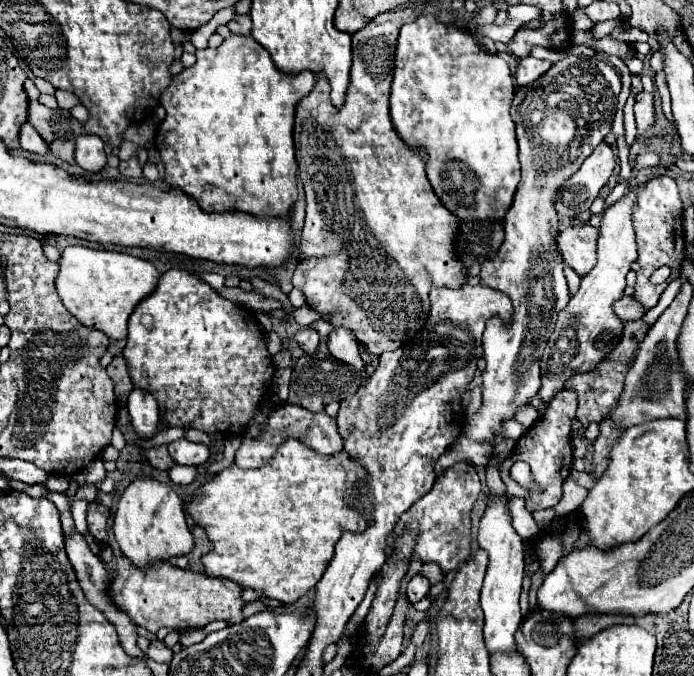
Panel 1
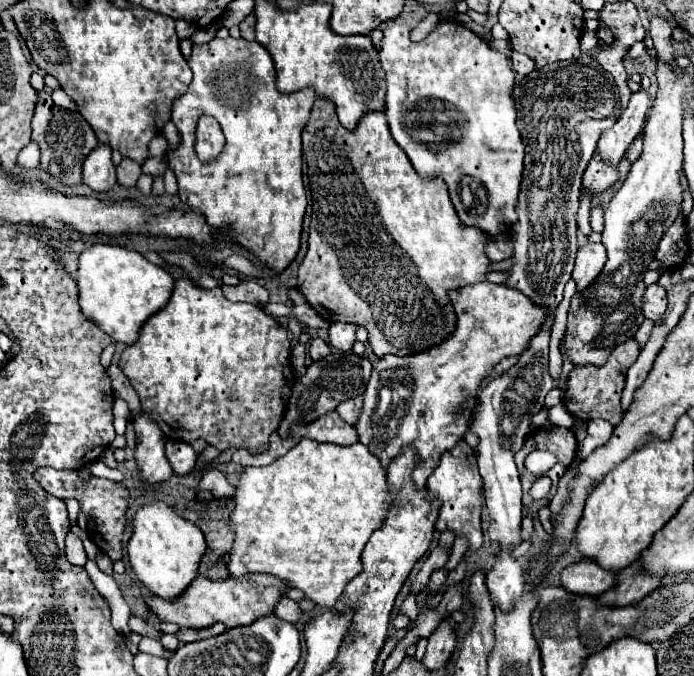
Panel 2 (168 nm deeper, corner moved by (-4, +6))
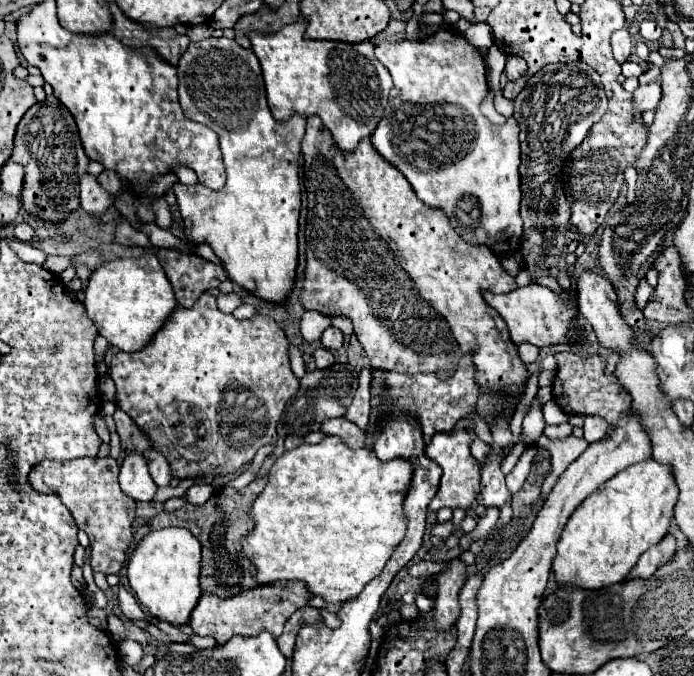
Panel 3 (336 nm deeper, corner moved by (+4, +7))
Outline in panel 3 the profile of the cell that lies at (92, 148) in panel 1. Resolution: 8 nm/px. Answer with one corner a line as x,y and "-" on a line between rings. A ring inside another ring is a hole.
84,174
80,180
80,206
90,216
102,216
110,204
114,202
114,196
108,194
94,176

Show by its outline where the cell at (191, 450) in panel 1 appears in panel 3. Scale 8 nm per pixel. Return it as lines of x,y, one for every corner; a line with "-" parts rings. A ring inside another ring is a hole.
146,450
146,452
142,452
142,456
148,460
148,472
150,472
154,484
156,486
168,486
172,480
172,472
170,472
166,458
156,450

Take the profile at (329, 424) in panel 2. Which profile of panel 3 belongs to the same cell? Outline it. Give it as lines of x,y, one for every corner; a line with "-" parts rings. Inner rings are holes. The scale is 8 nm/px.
332,418
322,424
322,432
340,436
342,442
350,448
364,448
364,430
346,418

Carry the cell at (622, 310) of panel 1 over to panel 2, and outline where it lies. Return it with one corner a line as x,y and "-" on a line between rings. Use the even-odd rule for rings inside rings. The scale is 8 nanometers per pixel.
650,285
646,287
644,301
642,301
642,313
644,317
658,321
664,315
666,309
666,291
660,285

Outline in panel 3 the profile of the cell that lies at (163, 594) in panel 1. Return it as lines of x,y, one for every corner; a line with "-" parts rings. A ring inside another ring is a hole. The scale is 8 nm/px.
272,582
258,586
254,590
246,590
234,598
220,600
214,594
202,594
198,606
190,616
190,628
198,636
212,636
216,644
228,642
232,636
258,636
260,632
272,632
272,636
280,636
286,620
300,608
308,606
312,594
308,592
304,582

